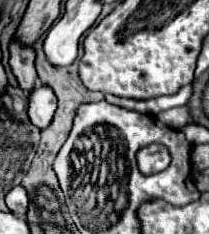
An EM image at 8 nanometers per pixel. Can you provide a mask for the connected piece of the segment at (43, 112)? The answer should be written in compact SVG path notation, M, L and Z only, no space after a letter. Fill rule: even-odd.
M42 83L30 91L28 99L30 99L30 109L28 109L30 121L38 129L48 127L54 117L54 111L56 111L56 95L54 95L52 87Z

